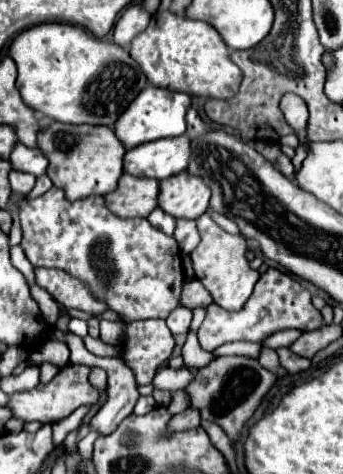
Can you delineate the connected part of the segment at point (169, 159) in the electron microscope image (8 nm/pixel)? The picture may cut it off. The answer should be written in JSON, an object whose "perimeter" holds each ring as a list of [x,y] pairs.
{"perimeter":[[[167,137],[143,143],[125,153],[123,167],[135,177],[153,177],[163,181],[187,169],[191,159],[189,137]]]}

